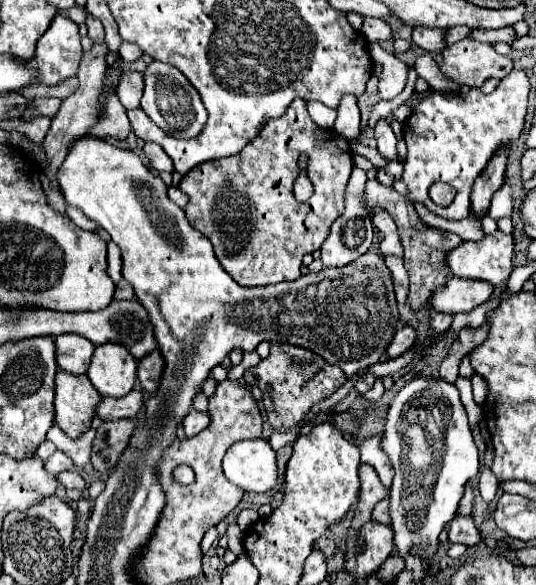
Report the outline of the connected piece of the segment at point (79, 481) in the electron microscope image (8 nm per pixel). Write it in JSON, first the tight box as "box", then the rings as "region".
{"box":[58,471,86,491],"region":[[[66,471],[66,473],[60,473],[60,475],[58,475],[58,481],[60,481],[66,489],[80,489],[80,491],[84,491],[84,489],[86,489],[84,479],[82,479],[76,471]]]}

